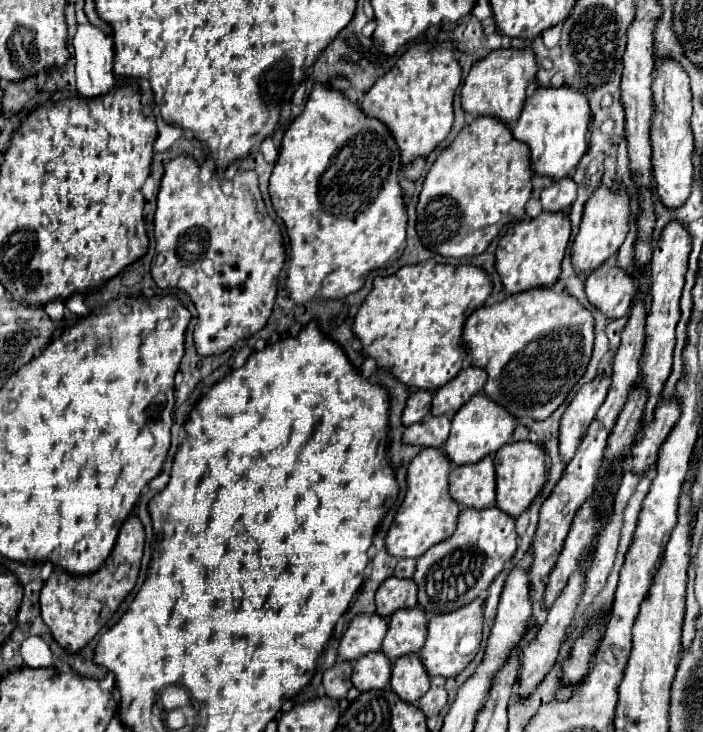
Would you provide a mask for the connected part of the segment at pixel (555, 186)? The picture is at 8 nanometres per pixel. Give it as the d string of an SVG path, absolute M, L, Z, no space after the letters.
M564 177L560 181L554 181L550 187L546 187L540 195L540 203L544 211L558 213L558 211L568 211L570 205L576 199L576 183L570 177Z

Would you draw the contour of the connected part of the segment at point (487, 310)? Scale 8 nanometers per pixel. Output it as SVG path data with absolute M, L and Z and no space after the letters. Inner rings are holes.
M540 287L476 309L476 313L472 313L464 325L462 341L472 357L472 367L480 367L488 375L484 393L518 421L524 417L542 421L564 403L576 381L584 375L592 355L594 319L592 313L586 311L572 295Z

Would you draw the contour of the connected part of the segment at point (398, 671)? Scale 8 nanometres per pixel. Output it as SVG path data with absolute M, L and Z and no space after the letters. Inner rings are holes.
M418 655L398 657L392 665L392 679L390 679L392 691L406 703L416 705L420 697L428 691L430 677L420 661Z

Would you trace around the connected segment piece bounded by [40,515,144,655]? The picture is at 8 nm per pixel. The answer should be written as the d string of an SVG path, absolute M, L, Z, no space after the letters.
M130 515L120 527L120 535L110 557L104 563L104 569L98 569L96 573L90 575L70 575L60 569L52 571L50 579L44 583L40 593L40 609L44 623L48 625L52 637L62 649L66 649L72 655L78 653L112 619L112 615L126 601L126 597L136 585L142 551L144 551L144 527L136 515Z

